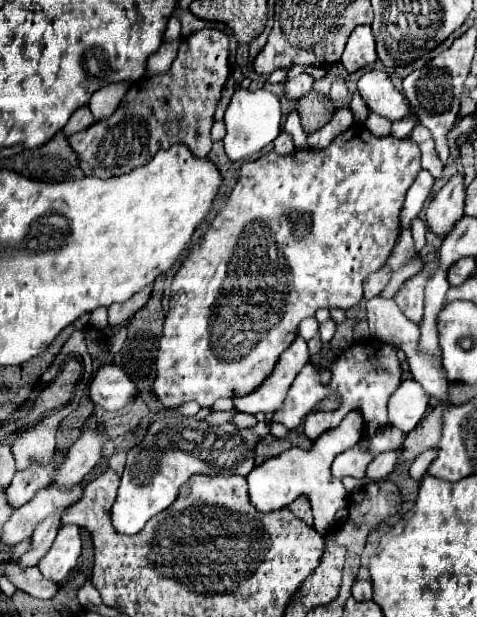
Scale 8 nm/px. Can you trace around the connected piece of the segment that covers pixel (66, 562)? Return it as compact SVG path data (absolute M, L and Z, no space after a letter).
M64 525L58 531L58 537L46 557L38 563L38 569L46 579L62 583L68 573L78 565L78 557L82 551L80 541L80 527L78 525Z

